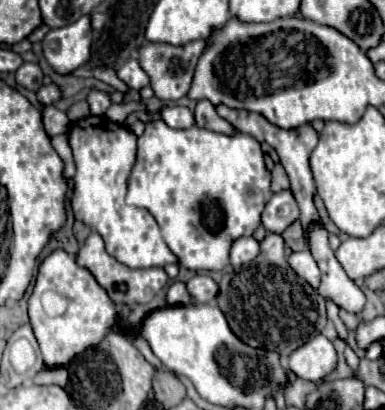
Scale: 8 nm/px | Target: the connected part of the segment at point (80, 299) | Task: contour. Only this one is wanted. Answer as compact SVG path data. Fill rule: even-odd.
M54 250L38 266L34 290L28 298L28 316L40 344L44 364L52 368L66 366L72 356L80 354L92 344L98 344L114 326L116 308L108 300L104 288L96 284L94 276L86 268L76 264L72 254L66 250Z

